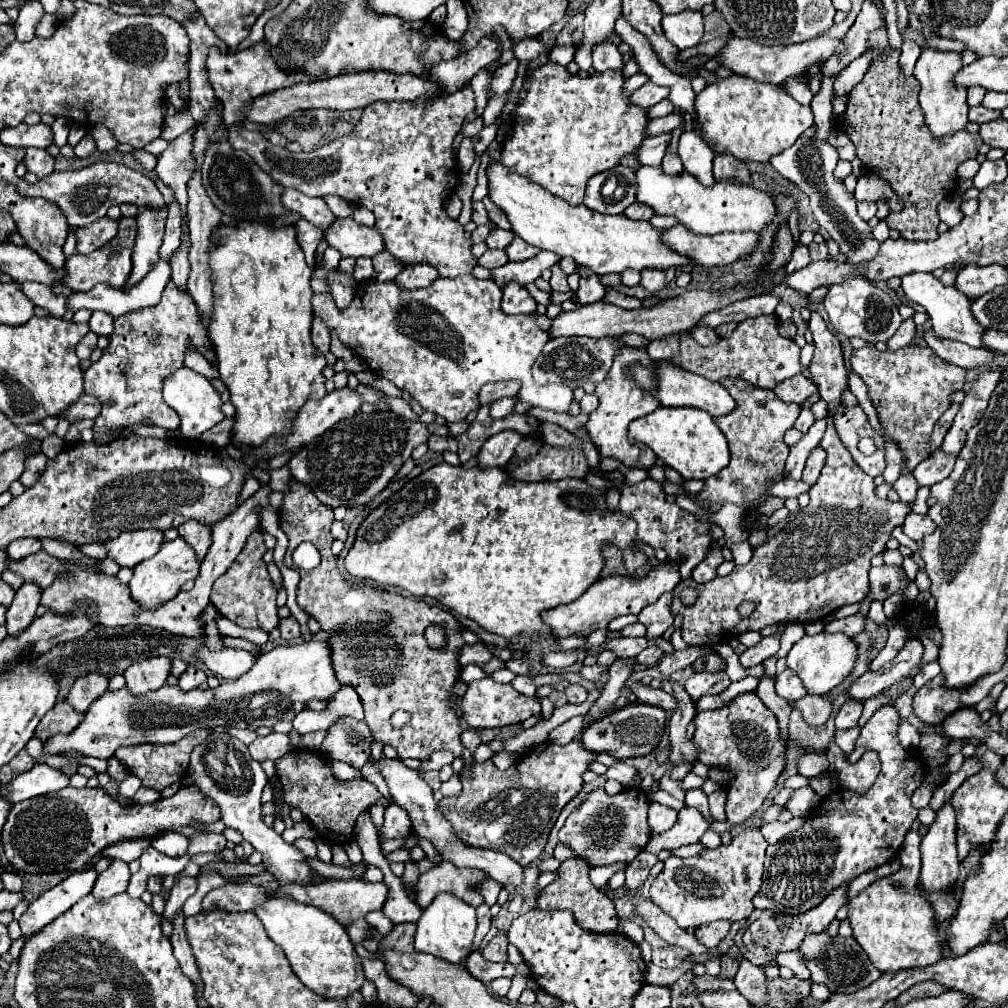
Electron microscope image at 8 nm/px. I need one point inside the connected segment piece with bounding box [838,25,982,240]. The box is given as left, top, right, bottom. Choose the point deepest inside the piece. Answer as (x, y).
(883, 117)

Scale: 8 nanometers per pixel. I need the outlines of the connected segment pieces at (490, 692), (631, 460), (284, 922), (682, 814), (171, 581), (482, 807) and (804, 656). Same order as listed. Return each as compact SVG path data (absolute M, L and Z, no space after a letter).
M490 676L482 680L474 680L468 684L468 690L462 698L462 712L464 720L468 722L470 728L502 728L510 724L522 724L530 716L540 716L540 702L536 698L522 696L512 688L512 684L498 684Z
M624 346L624 352L620 352L620 356L616 356L608 376L596 384L596 396L600 398L598 408L590 414L590 420L586 422L586 430L590 432L592 442L596 444L598 452L602 456L614 456L620 462L624 462L626 466L638 466L638 468L648 468L656 462L656 456L650 448L646 448L644 444L632 444L632 440L628 440L628 424L636 418L642 418L650 412L654 412L656 408L660 408L660 402L656 400L656 396L652 396L650 390L644 390L636 384L636 380L632 376L628 376L626 368L632 364L642 364L642 366L656 366L656 362L648 356L646 348L630 348Z
M278 882L262 884L260 888L268 898L254 908L254 914L262 920L270 940L286 952L296 976L324 998L348 998L352 992L360 990L366 978L360 956L348 940L344 926L332 916L326 916L320 908L292 900L280 890Z
M684 806L678 812L678 822L662 834L652 834L652 840L646 844L646 850L658 854L660 850L674 850L684 844L694 844L708 830L710 822L698 808Z
M178 536L172 542L164 542L162 548L160 548L160 552L156 556L152 556L148 560L142 560L134 568L134 576L130 580L132 598L142 608L156 608L156 606L164 604L166 600L170 600L172 596L176 596L180 592L180 588L184 586L184 582L196 580L198 568L200 568L200 560L198 560L196 552L186 544L184 538Z
M574 740L564 746L558 746L552 742L540 744L530 754L526 754L522 758L522 762L516 762L508 770L498 770L492 764L492 760L480 762L480 764L472 762L472 774L468 774L466 768L460 774L460 780L464 786L462 794L458 798L444 798L438 806L440 806L442 814L446 816L446 820L454 826L454 832L458 834L458 838L462 838L468 846L492 848L492 850L504 852L512 860L516 860L520 866L528 866L540 858L540 854L546 846L548 834L550 834L552 826L556 824L556 818L562 812L562 808L574 796L578 796L582 792L582 786L584 786L582 774L588 770L588 766L594 760L596 760L596 754L584 750L582 744Z
M820 632L816 636L806 634L792 646L788 654L788 668L800 676L808 694L828 694L852 672L856 658L858 644L844 634L826 634L826 632Z

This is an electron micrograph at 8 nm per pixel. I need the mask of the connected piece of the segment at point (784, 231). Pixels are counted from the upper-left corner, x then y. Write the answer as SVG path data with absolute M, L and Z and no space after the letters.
M784 224L784 226L778 230L776 242L774 242L774 260L768 264L768 272L774 272L774 270L778 270L780 266L784 266L784 264L790 260L792 250L794 250L794 240L792 240L792 234L790 234L788 224Z

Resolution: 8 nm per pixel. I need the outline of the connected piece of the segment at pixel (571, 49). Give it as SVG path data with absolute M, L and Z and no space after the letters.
M554 46L550 52L550 60L568 66L574 60L574 54L576 54L576 46Z

